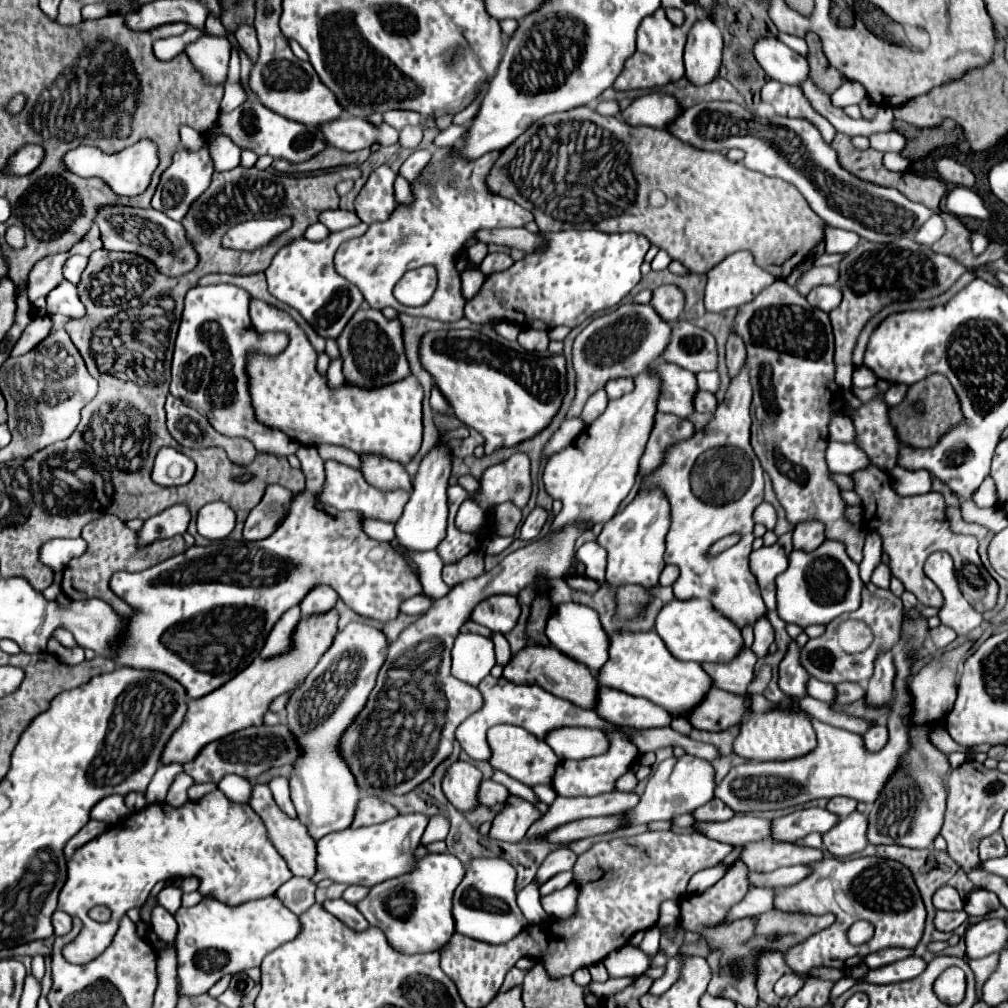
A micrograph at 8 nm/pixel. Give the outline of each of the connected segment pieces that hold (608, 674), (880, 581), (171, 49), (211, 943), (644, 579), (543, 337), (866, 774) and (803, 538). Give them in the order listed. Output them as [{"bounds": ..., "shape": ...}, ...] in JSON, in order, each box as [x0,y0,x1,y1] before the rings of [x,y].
[{"bounds":[597,630,713,718],"shape":[[[655,630],[639,634],[615,634],[609,646],[609,662],[601,668],[597,680],[601,686],[647,698],[649,702],[669,710],[673,718],[687,716],[689,710],[693,710],[693,706],[697,706],[697,702],[701,702],[701,698],[705,698],[705,694],[713,688],[713,682],[701,664],[677,660]]]},{"bounds":[871,562,891,588],"shape":[[[879,562],[879,566],[873,570],[873,576],[871,576],[871,582],[879,588],[889,588],[889,580],[891,580],[891,572],[889,572],[889,566],[885,562]]]},{"bounds":[153,28,201,60],"shape":[[[189,28],[185,34],[181,36],[171,36],[171,38],[165,38],[165,40],[157,40],[153,44],[153,52],[157,58],[161,60],[169,60],[177,54],[183,52],[183,48],[187,46],[187,42],[191,40],[197,40],[201,36],[201,30],[195,30],[195,28]]]},{"bounds":[174,896,299,996],"shape":[[[203,896],[197,906],[181,906],[174,918],[178,924],[175,946],[181,976],[179,996],[205,994],[225,974],[259,966],[271,950],[293,940],[299,932],[297,916],[277,896],[249,900],[241,906],[229,906],[213,900],[213,896]]]},{"bounds":[597,488,669,586],"shape":[[[641,488],[637,496],[603,524],[597,544],[607,550],[607,582],[619,586],[625,582],[641,586],[657,586],[665,566],[665,536],[669,532],[669,502],[659,488]]]},{"bounds":[517,330,549,352],"shape":[[[523,330],[517,340],[525,350],[543,352],[549,346],[549,334],[545,330]]]},{"bounds":[715,614,927,812],"shape":[[[913,614],[911,620],[903,620],[903,644],[901,650],[895,654],[895,666],[897,666],[897,698],[893,702],[893,714],[895,724],[889,724],[891,736],[883,750],[879,752],[867,752],[863,748],[863,738],[859,734],[851,734],[839,728],[833,728],[829,724],[817,722],[811,718],[811,724],[817,732],[817,748],[811,754],[805,754],[795,760],[785,762],[745,762],[741,766],[731,768],[731,772],[723,778],[723,782],[715,788],[715,796],[721,798],[731,810],[735,812],[755,812],[755,810],[781,810],[799,806],[817,798],[835,798],[835,796],[847,796],[857,802],[871,804],[877,800],[881,788],[889,780],[889,776],[895,772],[899,758],[907,750],[907,726],[911,724],[909,714],[909,690],[907,688],[907,676],[911,668],[911,658],[917,650],[923,648],[923,640],[927,634],[927,620],[919,614]]]},{"bounds":[793,522,825,550],"shape":[[[799,522],[793,530],[793,546],[801,550],[815,550],[825,540],[825,526],[821,522]]]}]

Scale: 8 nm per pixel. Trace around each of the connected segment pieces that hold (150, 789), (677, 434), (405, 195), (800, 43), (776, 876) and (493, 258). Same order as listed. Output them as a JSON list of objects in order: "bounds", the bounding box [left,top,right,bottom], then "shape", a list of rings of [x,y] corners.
[{"bounds":[145,764,183,804],"shape":[[[167,764],[167,766],[159,766],[159,770],[155,772],[151,784],[147,786],[147,792],[145,792],[147,800],[149,800],[151,804],[161,804],[161,802],[165,800],[165,796],[167,796],[169,786],[173,784],[175,776],[181,774],[181,772],[183,772],[183,766],[181,766],[181,764]]]},{"bounds":[641,412,695,474],"shape":[[[657,412],[645,456],[641,458],[641,474],[651,472],[651,458],[655,458],[655,466],[659,466],[669,446],[675,446],[677,442],[691,438],[693,434],[695,434],[695,426],[691,420]]]},{"bounds":[395,176,413,204],"shape":[[[397,176],[397,180],[395,180],[395,198],[399,204],[409,204],[413,200],[409,182],[403,176]]]},{"bounds":[777,34,807,54],"shape":[[[779,34],[777,36],[783,44],[787,44],[791,50],[799,52],[799,54],[807,54],[807,46],[805,46],[805,40],[799,38],[799,36],[791,36],[791,34]]]},{"bounds":[749,866,813,888],"shape":[[[787,866],[777,868],[769,874],[757,874],[749,872],[749,880],[753,886],[769,886],[769,888],[781,888],[781,886],[795,886],[801,880],[805,880],[813,872],[811,866]]]},{"bounds":[479,252,513,276],"shape":[[[493,252],[493,254],[487,254],[485,260],[479,264],[479,270],[485,274],[485,276],[491,276],[495,272],[503,272],[507,268],[511,268],[513,260],[509,254],[505,252]]]}]

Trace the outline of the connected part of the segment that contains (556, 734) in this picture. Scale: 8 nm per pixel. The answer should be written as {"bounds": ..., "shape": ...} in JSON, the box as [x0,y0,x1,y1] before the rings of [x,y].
{"bounds":[545,728,609,760],"shape":[[[561,728],[549,732],[545,742],[559,760],[579,760],[605,754],[609,750],[607,734],[593,728]]]}

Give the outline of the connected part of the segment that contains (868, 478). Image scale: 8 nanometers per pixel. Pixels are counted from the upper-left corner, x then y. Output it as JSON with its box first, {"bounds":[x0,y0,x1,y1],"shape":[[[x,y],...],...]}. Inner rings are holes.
{"bounds":[853,466,999,614],"shape":[[[869,466],[865,470],[855,472],[853,480],[855,480],[855,492],[863,498],[865,527],[881,534],[883,550],[887,552],[891,560],[893,576],[903,582],[905,590],[917,596],[919,604],[941,608],[941,602],[943,602],[941,592],[925,576],[923,564],[929,554],[943,550],[951,554],[955,562],[959,588],[965,600],[973,606],[973,610],[977,610],[979,614],[985,614],[995,608],[999,584],[991,578],[991,574],[985,570],[985,566],[981,564],[977,556],[977,538],[953,534],[949,530],[949,520],[945,512],[947,506],[945,506],[945,498],[941,492],[927,492],[919,496],[899,496],[887,482],[887,474],[879,470],[877,466]]]}

